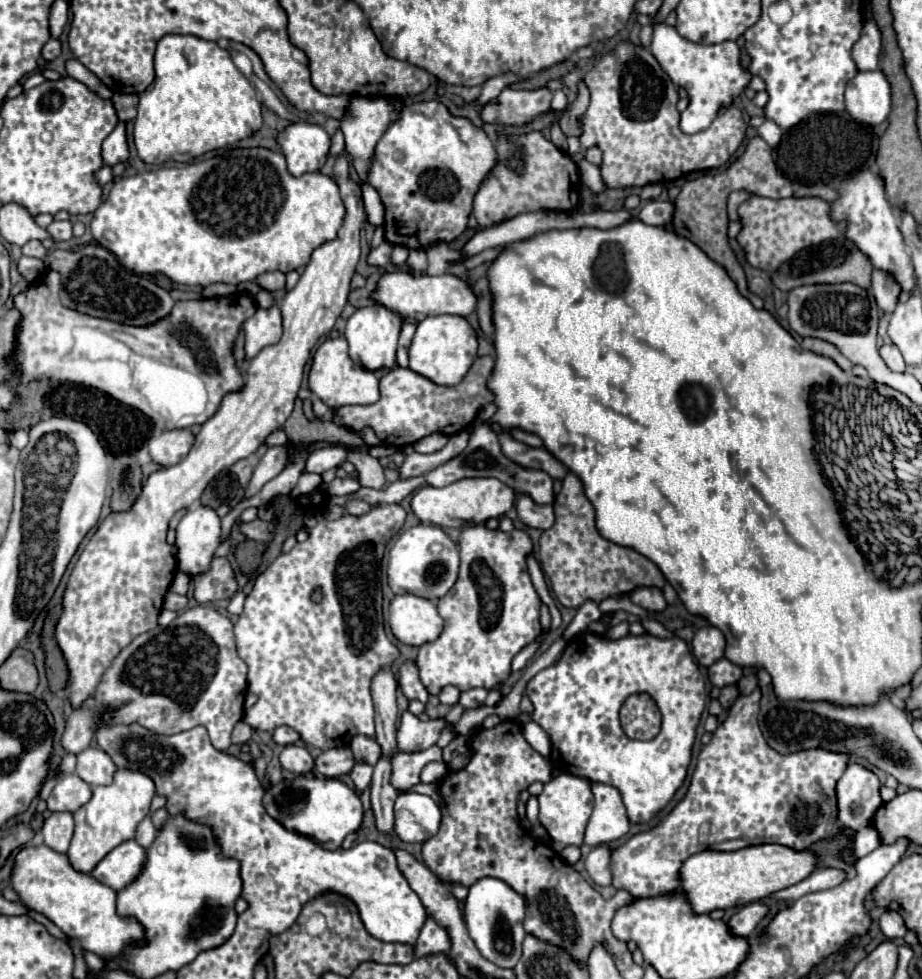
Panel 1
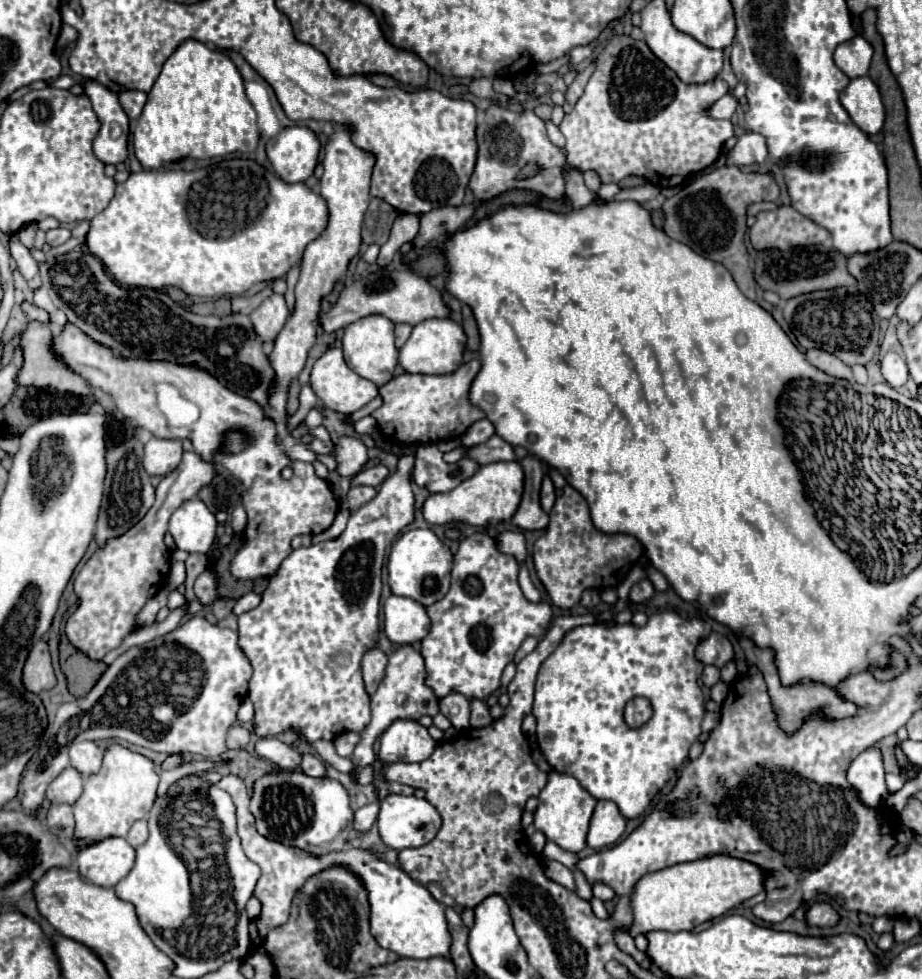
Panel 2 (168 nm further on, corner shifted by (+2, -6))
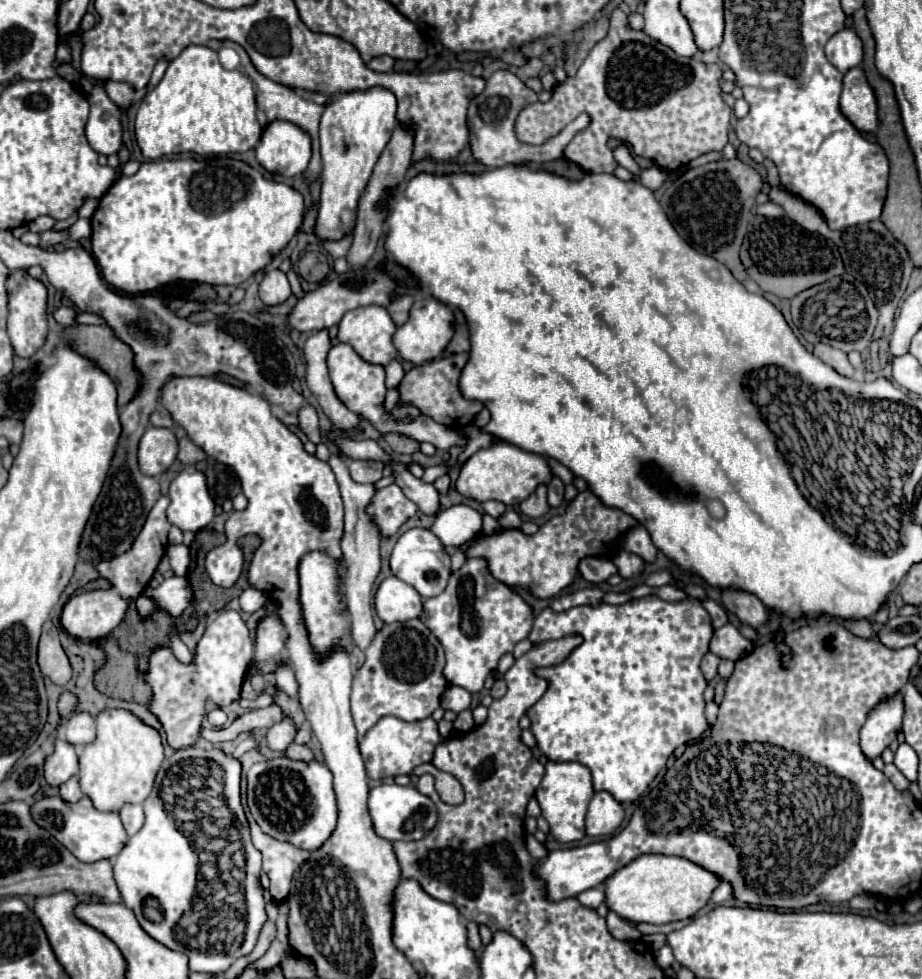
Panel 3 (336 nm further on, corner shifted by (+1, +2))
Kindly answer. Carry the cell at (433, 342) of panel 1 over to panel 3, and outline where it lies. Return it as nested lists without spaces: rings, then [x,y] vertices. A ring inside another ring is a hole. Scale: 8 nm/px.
[[[424,297],[424,299],[418,299],[412,309],[410,309],[410,317],[404,325],[400,325],[394,333],[394,347],[398,349],[398,355],[414,365],[420,365],[424,361],[432,361],[436,359],[438,355],[442,355],[442,351],[446,349],[448,341],[452,339],[454,335],[454,329],[452,329],[452,311],[448,305],[444,303],[438,303],[436,299],[432,297]]]

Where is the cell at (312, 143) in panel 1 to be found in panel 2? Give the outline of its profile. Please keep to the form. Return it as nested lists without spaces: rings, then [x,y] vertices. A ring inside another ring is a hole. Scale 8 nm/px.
[[[293,125],[281,129],[267,141],[267,157],[285,183],[301,183],[313,175],[321,143],[309,127]]]

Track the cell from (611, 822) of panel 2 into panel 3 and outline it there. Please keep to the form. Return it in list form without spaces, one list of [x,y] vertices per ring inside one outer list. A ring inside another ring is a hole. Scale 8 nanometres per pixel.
[[[598,791],[588,805],[586,835],[610,835],[620,827],[622,819],[622,805],[608,791]]]

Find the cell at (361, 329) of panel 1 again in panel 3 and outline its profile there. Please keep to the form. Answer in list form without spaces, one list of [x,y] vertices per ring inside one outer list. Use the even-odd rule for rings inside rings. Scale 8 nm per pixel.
[[[368,305],[344,313],[338,323],[338,341],[352,345],[352,349],[368,363],[386,367],[398,357],[392,343],[394,331],[396,325],[386,309],[380,305]]]

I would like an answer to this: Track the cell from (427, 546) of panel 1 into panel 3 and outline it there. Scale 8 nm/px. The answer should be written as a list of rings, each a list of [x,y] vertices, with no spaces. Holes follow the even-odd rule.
[[[410,529],[398,539],[390,557],[390,567],[398,579],[412,585],[426,599],[444,591],[450,577],[450,555],[444,551],[444,545],[430,529]]]

